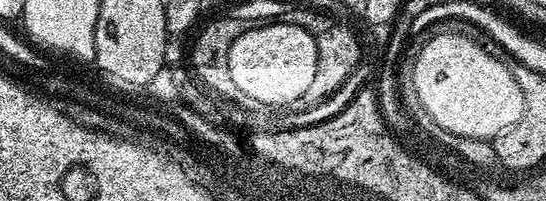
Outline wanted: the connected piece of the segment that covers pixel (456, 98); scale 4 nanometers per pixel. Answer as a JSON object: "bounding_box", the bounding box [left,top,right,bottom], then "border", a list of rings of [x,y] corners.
{"bounding_box":[413,31,524,142],"border":[[[462,31],[455,32],[438,33],[431,41],[421,42],[415,59],[413,96],[416,101],[418,97],[437,128],[451,132],[452,135],[493,142],[522,118],[524,95],[520,91],[520,83],[512,79],[509,64],[488,55],[488,51],[484,51],[474,37]]]}

